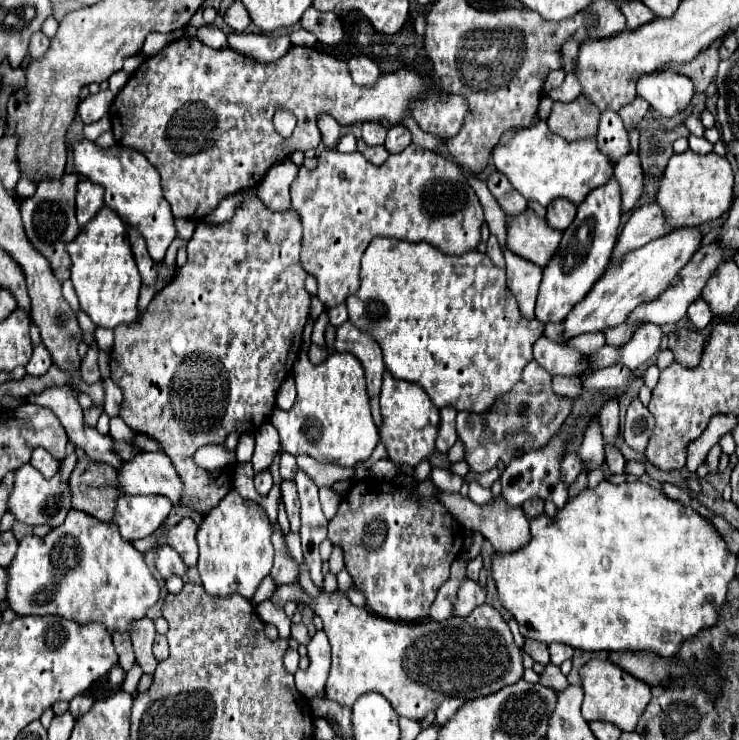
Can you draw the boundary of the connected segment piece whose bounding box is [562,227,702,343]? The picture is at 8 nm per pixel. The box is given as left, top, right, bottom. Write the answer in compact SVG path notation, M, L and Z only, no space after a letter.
M696 227L676 229L674 233L654 239L640 249L632 249L632 253L624 255L624 261L620 261L620 265L610 263L592 291L562 321L562 343L584 333L602 333L608 327L624 323L624 319L636 305L656 299L670 283L678 279L678 271L692 259L700 241L702 237Z

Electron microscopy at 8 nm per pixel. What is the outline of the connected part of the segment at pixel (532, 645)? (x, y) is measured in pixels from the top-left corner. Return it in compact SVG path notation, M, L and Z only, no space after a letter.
M526 639L524 643L524 653L528 653L536 663L542 663L542 665L548 665L550 663L550 657L548 657L548 647L540 641L532 641L532 639Z

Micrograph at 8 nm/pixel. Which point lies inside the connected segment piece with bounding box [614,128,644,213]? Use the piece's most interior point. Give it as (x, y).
(629, 175)

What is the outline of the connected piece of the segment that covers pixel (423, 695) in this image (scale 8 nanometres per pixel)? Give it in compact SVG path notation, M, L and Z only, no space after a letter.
M300 583L282 585L274 591L274 605L286 601L306 603L322 617L332 645L326 695L346 707L352 707L360 695L376 691L386 697L398 715L424 719L428 711L436 711L448 697L474 699L490 695L520 681L524 673L522 651L514 643L510 627L490 605L476 607L468 617L398 623L378 617L366 607L352 605L340 591L322 591L318 597L310 597Z

